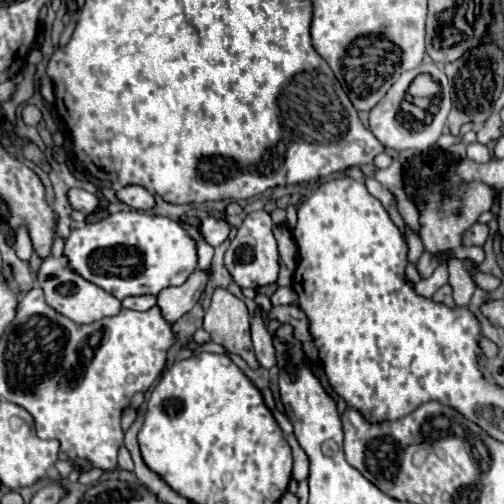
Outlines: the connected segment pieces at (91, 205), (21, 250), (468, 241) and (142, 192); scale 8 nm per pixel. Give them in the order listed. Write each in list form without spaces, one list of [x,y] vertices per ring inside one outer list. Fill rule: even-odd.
[[[81,188],[69,190],[69,202],[71,202],[73,208],[77,208],[77,210],[81,210],[85,214],[91,214],[99,206],[97,196],[87,192],[87,190],[81,190]]]
[[[21,226],[15,232],[15,250],[17,250],[17,256],[23,258],[23,260],[29,260],[31,254],[33,254],[33,244],[31,244],[31,238],[29,238],[29,230],[25,226]]]
[[[473,224],[465,234],[463,234],[463,246],[483,246],[489,236],[487,224]]]
[[[125,186],[117,190],[117,196],[121,202],[125,202],[131,208],[137,210],[153,210],[155,208],[155,198],[151,192],[147,192],[143,186]]]

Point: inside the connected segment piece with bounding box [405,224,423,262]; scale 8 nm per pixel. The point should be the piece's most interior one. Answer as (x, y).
(415, 245)

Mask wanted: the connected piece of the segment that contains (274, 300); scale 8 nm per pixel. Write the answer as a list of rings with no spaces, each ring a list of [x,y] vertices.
[[[291,287],[277,288],[275,294],[270,297],[270,301],[273,306],[279,306],[279,304],[293,304],[293,306],[299,306],[297,294]]]

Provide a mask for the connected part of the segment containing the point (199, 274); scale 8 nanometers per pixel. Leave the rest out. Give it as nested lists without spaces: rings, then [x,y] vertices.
[[[195,270],[181,286],[167,286],[157,294],[157,306],[169,322],[177,322],[185,312],[193,308],[209,282],[209,270]]]

